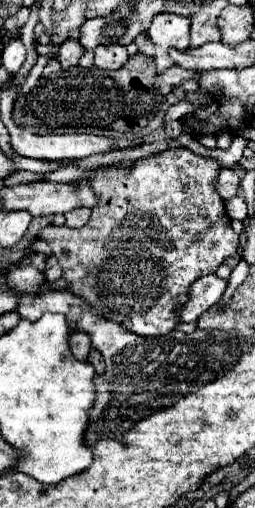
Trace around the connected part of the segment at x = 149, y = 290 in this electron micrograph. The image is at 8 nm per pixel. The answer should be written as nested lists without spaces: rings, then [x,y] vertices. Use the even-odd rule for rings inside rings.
[[[182,147],[152,153],[130,167],[98,167],[90,177],[70,183],[90,183],[92,189],[96,189],[98,203],[92,207],[88,223],[80,229],[48,225],[40,229],[38,237],[44,239],[56,255],[68,289],[84,297],[98,317],[116,321],[140,337],[166,335],[178,325],[174,309],[188,301],[188,287],[196,279],[214,273],[224,259],[238,253],[238,233],[232,231],[230,219],[224,213],[224,201],[214,191],[218,169],[218,161],[194,155]]]

